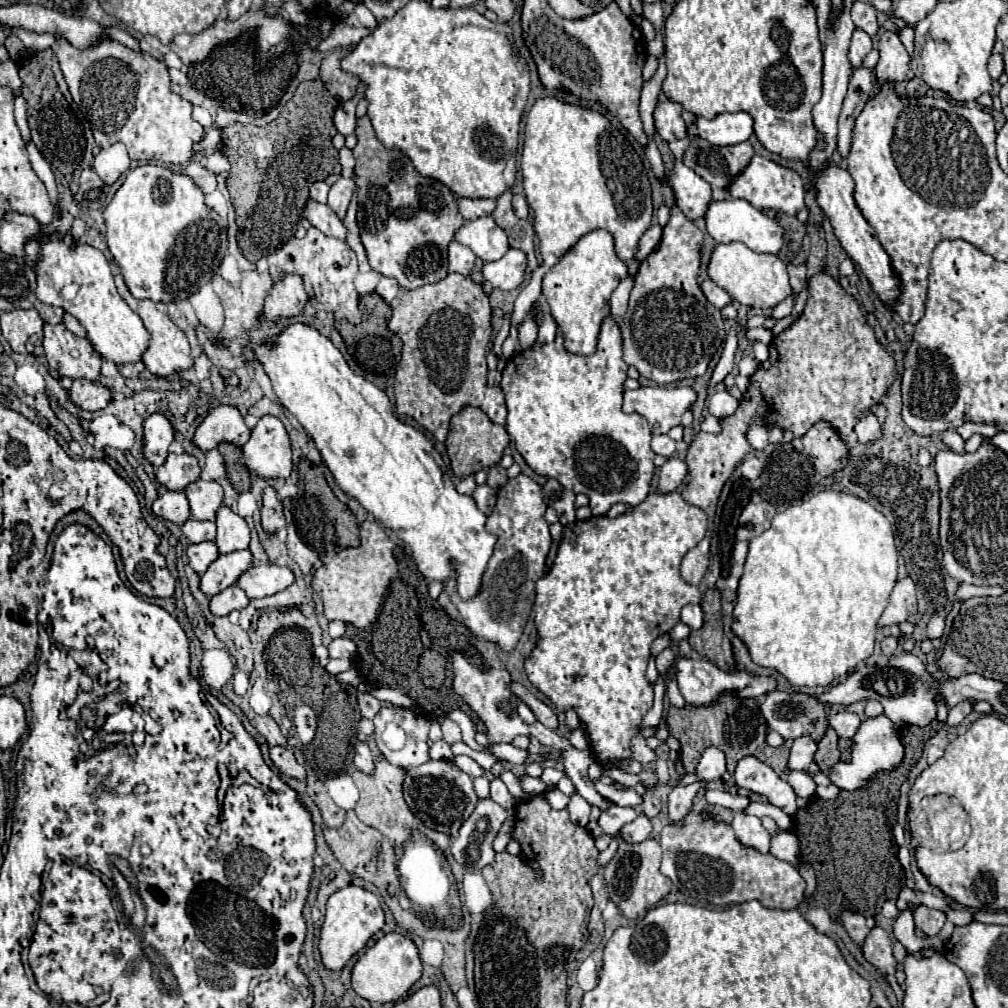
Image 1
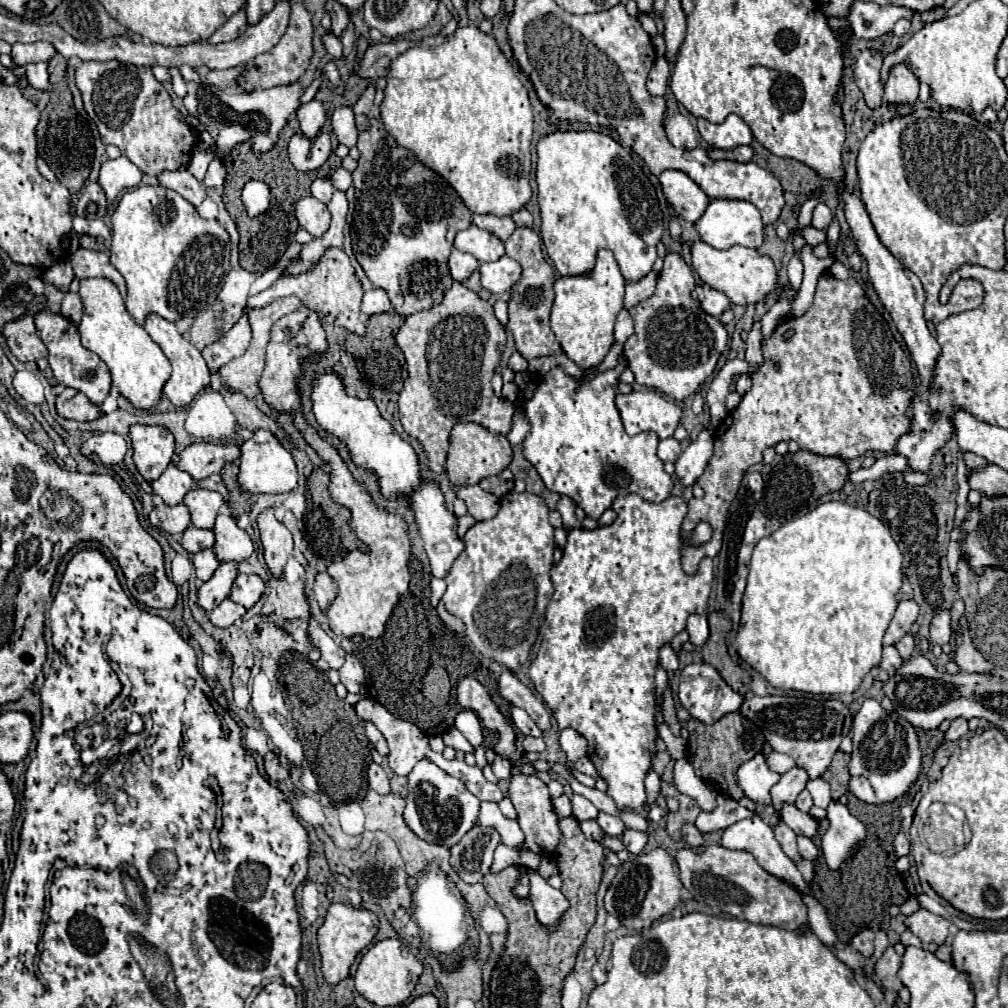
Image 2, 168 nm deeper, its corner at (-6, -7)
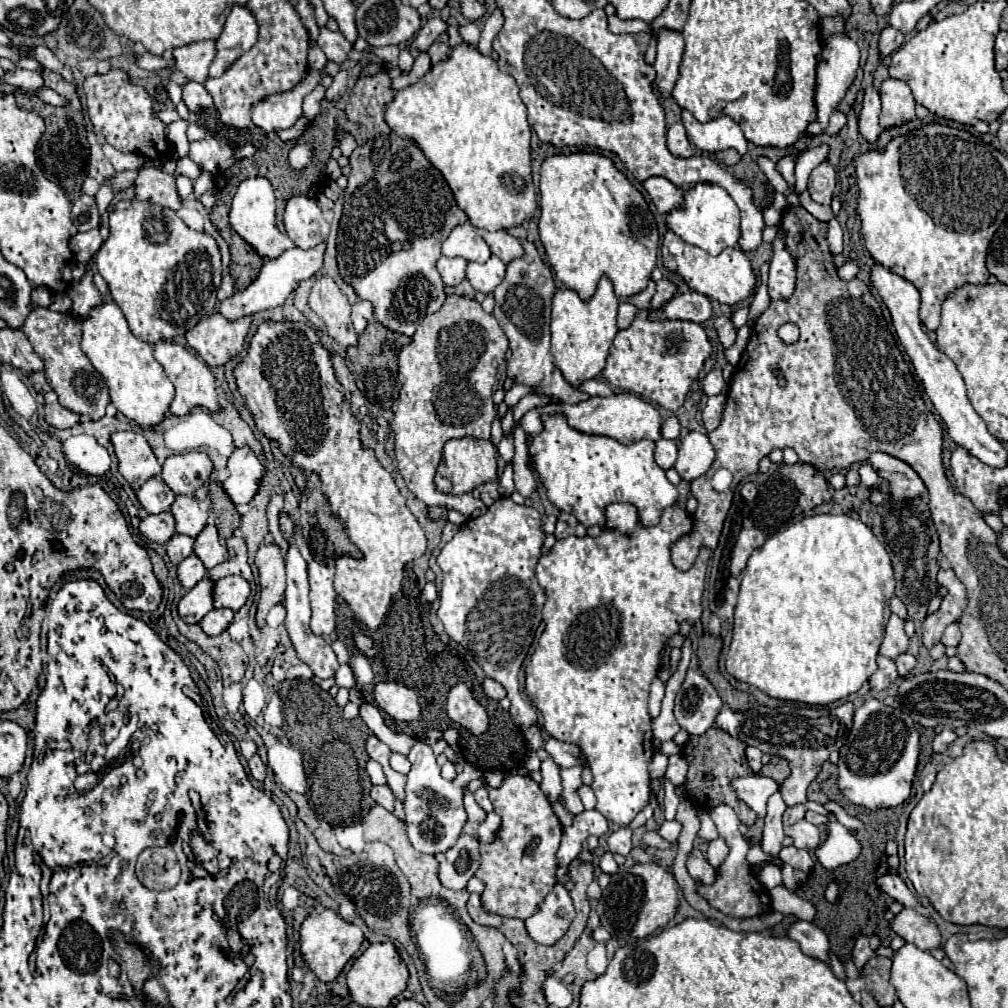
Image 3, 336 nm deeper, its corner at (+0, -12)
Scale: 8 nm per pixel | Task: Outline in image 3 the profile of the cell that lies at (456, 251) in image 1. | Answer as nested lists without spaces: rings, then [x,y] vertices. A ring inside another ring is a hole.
[[[440,257],[436,263],[436,269],[446,285],[458,285],[466,277],[466,259]]]

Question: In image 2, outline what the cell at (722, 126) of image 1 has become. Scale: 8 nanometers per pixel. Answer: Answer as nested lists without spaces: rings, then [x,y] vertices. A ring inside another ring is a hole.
[[[730,114],[722,124],[710,124],[708,120],[698,118],[698,132],[712,148],[720,150],[732,150],[752,142],[752,130],[736,114]]]

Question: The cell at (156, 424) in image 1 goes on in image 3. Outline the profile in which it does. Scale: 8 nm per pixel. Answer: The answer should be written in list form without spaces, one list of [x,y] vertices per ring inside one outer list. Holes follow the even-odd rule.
[[[118,431],[110,437],[110,443],[114,445],[118,459],[118,473],[134,491],[140,489],[150,477],[160,475],[160,463],[140,433]]]

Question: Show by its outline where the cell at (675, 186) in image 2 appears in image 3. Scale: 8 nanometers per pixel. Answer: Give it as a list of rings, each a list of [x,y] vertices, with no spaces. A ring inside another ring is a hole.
[[[650,177],[642,185],[660,213],[668,213],[682,205],[682,191],[666,177]]]

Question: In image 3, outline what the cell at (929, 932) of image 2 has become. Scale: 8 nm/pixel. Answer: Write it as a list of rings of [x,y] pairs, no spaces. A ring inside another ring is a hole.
[[[904,907],[894,917],[892,931],[900,935],[906,943],[912,943],[922,951],[930,951],[940,945],[940,931],[936,923],[910,907]]]

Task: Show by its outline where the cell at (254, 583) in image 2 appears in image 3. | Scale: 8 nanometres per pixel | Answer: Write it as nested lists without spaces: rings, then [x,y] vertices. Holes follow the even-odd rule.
[[[240,575],[222,577],[222,579],[218,579],[214,583],[214,589],[212,589],[216,609],[228,607],[232,611],[238,611],[246,603],[248,595],[250,595],[250,585]]]

